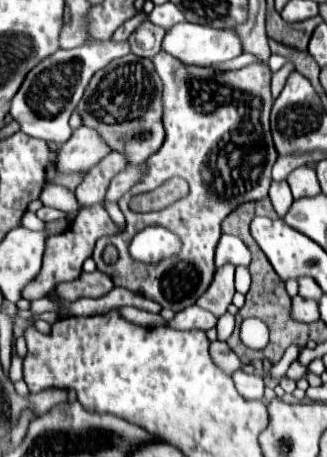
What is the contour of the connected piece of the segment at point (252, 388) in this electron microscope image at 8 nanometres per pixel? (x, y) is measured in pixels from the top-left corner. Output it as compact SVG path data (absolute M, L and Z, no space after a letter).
M237 370L237 372L233 372L231 378L241 396L257 396L257 400L263 398L263 378L261 376L245 374L245 372Z

